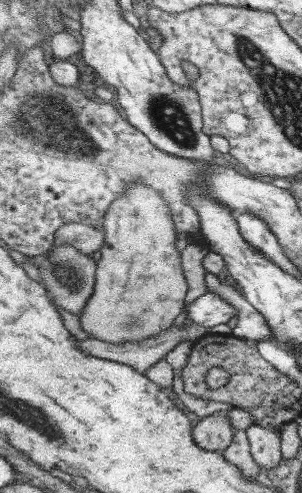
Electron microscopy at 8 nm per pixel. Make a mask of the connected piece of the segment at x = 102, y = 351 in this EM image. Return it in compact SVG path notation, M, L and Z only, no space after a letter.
M192 323L189 327L171 327L169 330L160 332L157 336L152 336L148 340L139 340L137 342L119 342L117 344L97 338L87 338L79 340L78 345L85 354L92 354L97 358L101 357L105 360L113 362L123 362L136 368L141 374L145 374L151 366L155 366L157 362L161 362L165 358L165 354L169 354L173 348L177 347L181 340L189 340L194 343L203 335L208 334L208 328L202 324Z

